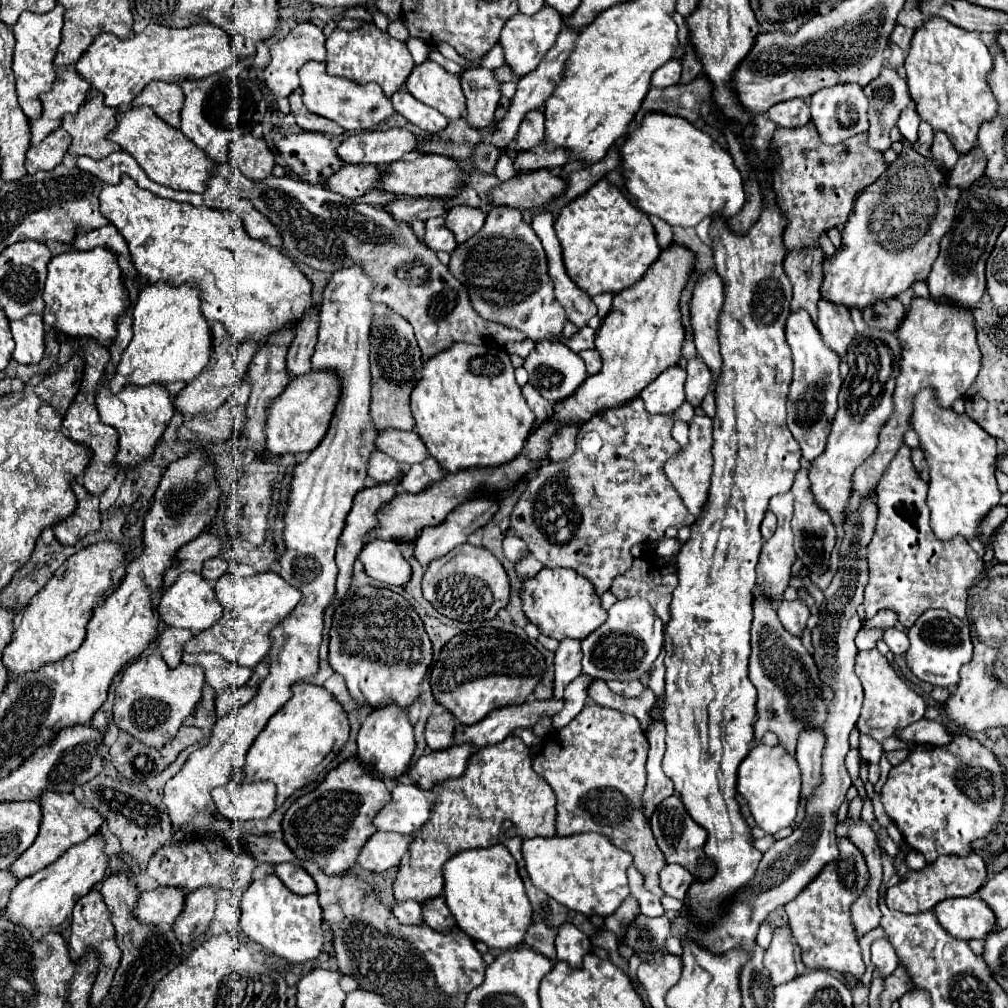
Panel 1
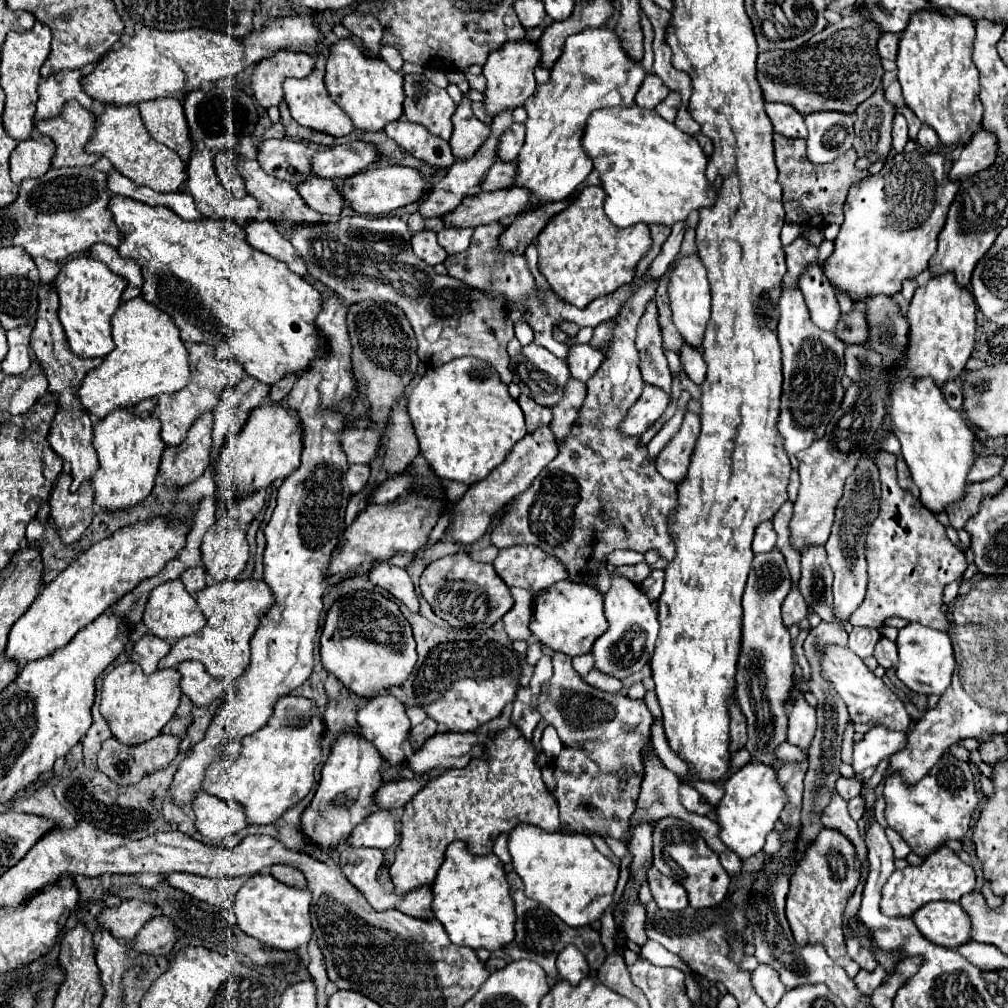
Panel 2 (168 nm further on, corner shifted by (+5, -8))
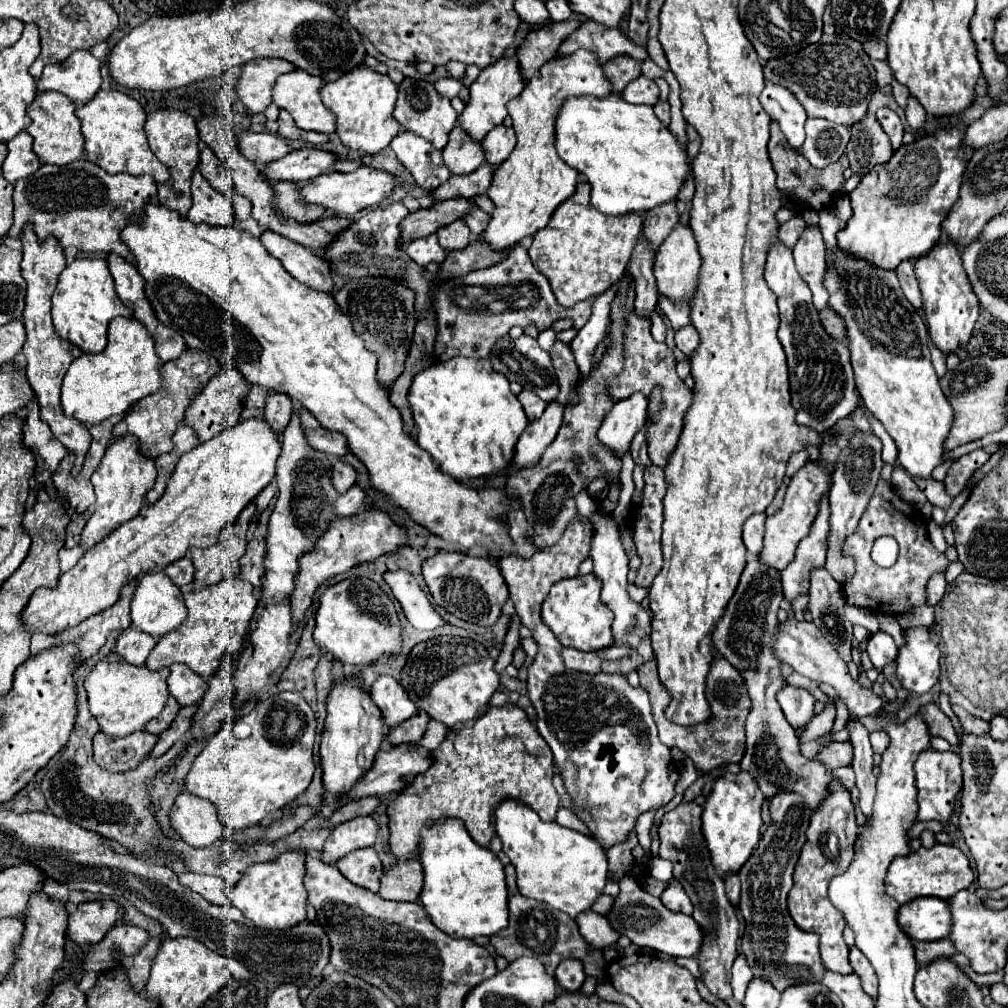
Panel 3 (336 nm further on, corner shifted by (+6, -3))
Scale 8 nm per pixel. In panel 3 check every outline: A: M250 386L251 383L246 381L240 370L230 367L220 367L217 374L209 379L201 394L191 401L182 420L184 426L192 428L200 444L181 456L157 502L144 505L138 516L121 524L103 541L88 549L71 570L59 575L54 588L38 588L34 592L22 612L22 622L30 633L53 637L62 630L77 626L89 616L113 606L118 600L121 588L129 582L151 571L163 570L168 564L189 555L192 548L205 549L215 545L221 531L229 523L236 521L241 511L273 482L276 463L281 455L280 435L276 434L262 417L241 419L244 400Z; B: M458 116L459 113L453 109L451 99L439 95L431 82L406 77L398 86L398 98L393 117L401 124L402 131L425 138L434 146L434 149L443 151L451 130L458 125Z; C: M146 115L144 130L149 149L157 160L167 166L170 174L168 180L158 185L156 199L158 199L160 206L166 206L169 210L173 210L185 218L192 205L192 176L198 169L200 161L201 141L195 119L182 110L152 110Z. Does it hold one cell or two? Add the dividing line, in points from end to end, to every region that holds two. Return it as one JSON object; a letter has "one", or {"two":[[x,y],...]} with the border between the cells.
{"A":{"two":[[241,419],[231,427],[225,428],[209,439],[200,442]]},"B":"one","C":"one"}

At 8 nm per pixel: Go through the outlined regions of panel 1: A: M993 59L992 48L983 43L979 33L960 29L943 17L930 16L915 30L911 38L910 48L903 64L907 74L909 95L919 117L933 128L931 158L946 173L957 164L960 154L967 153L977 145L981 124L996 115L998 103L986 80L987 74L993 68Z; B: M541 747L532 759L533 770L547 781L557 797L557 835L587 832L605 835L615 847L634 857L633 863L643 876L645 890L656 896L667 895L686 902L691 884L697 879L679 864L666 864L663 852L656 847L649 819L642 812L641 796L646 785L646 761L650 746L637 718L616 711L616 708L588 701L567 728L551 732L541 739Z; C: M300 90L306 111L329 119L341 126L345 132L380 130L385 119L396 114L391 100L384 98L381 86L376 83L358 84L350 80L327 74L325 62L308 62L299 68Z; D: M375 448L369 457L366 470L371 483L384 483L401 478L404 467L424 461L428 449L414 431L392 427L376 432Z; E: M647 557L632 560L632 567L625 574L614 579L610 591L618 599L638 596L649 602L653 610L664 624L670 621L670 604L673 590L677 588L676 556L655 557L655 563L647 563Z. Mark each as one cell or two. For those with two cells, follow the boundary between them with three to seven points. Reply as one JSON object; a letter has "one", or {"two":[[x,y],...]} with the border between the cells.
{"A":{"two":[[933,132],[941,130],[948,137],[952,146],[960,153]]},"B":{"two":[[666,864],[658,871],[659,886],[664,894]]},"C":"one","D":{"two":[[376,450],[387,454],[403,467]]},"E":"one"}

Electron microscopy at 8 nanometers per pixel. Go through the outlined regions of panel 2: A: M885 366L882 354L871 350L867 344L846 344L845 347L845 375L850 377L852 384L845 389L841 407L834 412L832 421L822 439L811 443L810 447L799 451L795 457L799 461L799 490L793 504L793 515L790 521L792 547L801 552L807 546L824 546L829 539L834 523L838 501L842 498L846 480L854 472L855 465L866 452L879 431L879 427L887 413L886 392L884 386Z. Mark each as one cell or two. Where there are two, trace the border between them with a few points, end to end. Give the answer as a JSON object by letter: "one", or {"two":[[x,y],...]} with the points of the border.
{"A":"one"}

